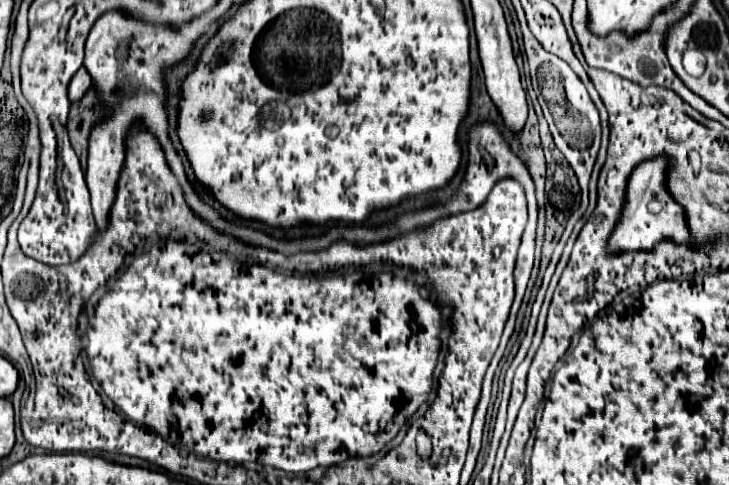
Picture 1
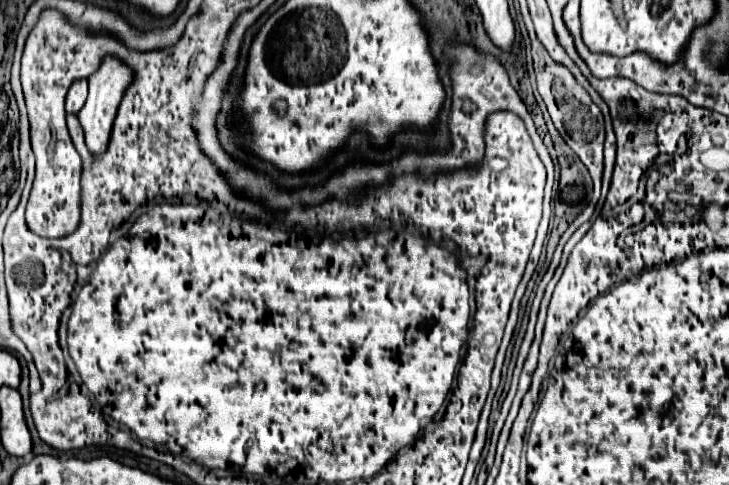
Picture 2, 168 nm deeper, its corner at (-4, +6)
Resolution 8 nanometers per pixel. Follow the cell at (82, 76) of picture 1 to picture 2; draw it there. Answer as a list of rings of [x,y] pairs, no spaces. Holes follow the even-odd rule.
[[[77,80],[73,82],[73,86],[69,88],[67,100],[65,100],[65,110],[67,114],[77,114],[87,98],[87,80]]]

